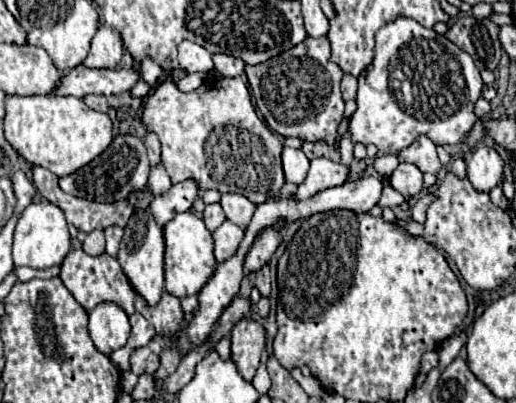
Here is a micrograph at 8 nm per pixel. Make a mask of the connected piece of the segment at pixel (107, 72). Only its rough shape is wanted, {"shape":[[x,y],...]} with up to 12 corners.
{"shape":[[88,69],[62,75],[54,95],[130,91],[136,69]]}

